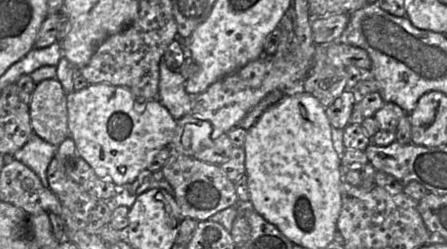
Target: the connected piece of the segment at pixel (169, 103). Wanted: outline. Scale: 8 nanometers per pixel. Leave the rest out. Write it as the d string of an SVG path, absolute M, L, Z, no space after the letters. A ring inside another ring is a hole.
M162 56L159 62L159 101L175 120L190 113L197 95L186 92L183 76L171 71Z

